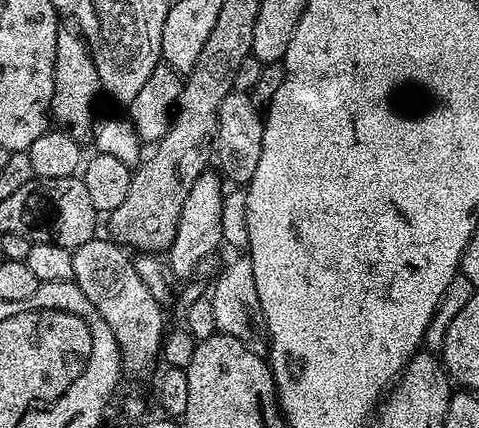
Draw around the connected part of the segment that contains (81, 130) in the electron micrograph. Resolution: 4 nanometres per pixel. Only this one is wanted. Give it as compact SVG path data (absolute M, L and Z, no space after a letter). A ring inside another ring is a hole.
M59 25L56 32L56 56L53 70L53 100L50 101L51 117L53 121L73 135L74 138L84 140L91 135L94 127L92 112L94 102L102 89L99 84L99 73L96 72L95 62L91 58L90 50L77 25Z

